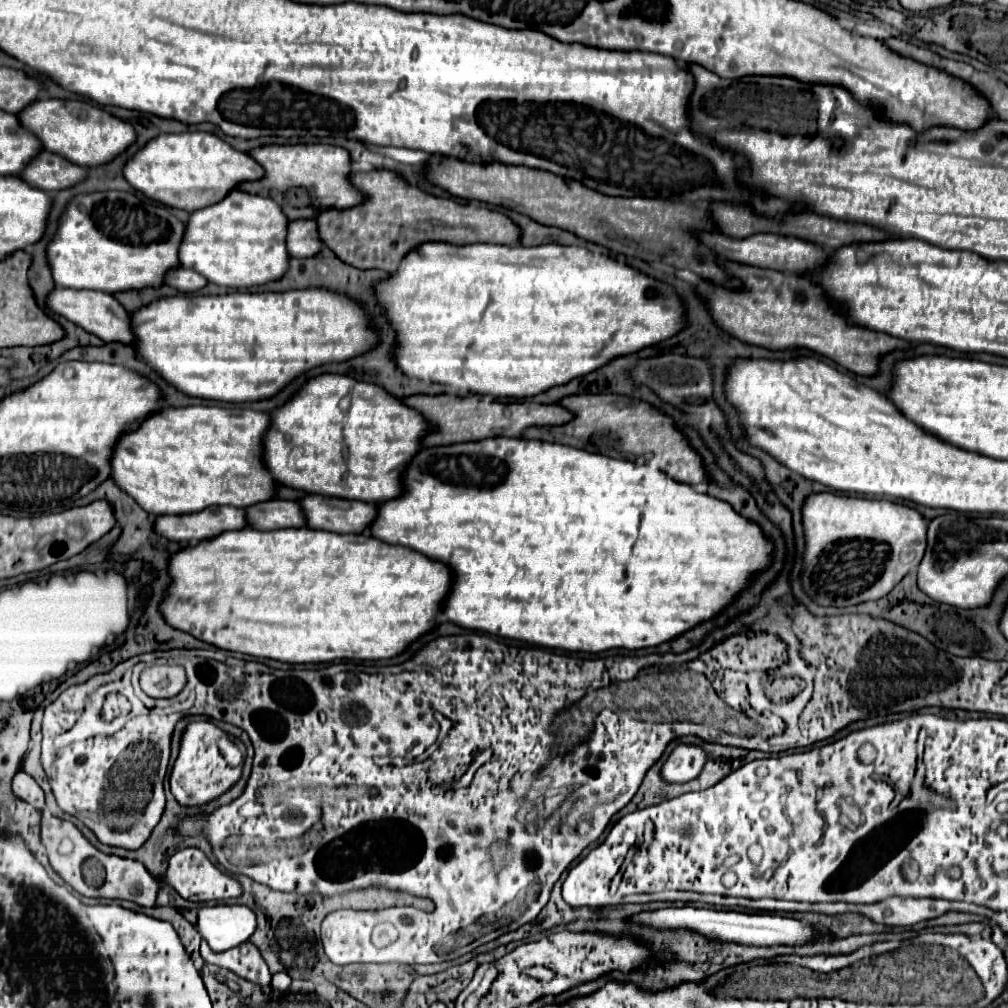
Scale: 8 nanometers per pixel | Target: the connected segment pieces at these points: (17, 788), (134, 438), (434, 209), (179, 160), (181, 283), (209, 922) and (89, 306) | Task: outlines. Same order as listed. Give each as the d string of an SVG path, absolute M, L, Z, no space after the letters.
M19 770L19 778L13 778L13 792L15 796L27 800L29 804L33 804L35 808L43 808L45 806L45 798L43 798L43 790L41 786L23 770Z
M183 406L183 408L161 408L159 412L149 414L147 418L143 418L139 422L139 426L135 430L127 430L123 432L113 448L111 448L111 458L109 458L109 466L111 466L111 480L115 482L115 486L119 490L123 490L125 494L129 494L143 510L159 516L159 514L187 514L187 512L197 512L203 510L207 506L235 506L235 508L247 508L247 504L253 504L255 500L269 500L273 496L273 488L275 482L271 480L271 476L267 476L267 472L263 472L263 464L259 464L259 438L263 436L263 428L267 428L267 414L265 412L255 412L249 408L219 408L219 406Z
M389 170L365 172L365 196L367 198L353 208L327 208L315 218L321 242L343 262L361 270L377 268L391 272L391 268L399 266L403 252L407 252L407 248L415 248L415 244L423 240L449 240L451 244L509 244L519 238L519 228L513 228L513 222L501 212L429 196L419 188L405 184L395 172Z
M179 132L179 134L159 134L151 138L143 148L133 154L123 166L125 180L147 198L157 200L165 206L181 208L191 212L191 208L201 208L203 204L215 204L215 200L223 198L231 188L235 188L243 180L255 180L263 176L263 168L245 152L231 148L227 142L209 132Z
M177 266L177 268L171 268L171 272L167 272L165 284L173 286L181 292L197 292L207 284L207 280L189 268Z
M215 904L197 910L195 928L213 952L225 952L247 942L255 926L255 914L243 904Z
M55 288L49 292L45 298L45 306L53 312L59 314L73 324L85 328L87 332L99 336L103 342L123 342L131 340L131 326L129 326L129 314L127 310L107 292L97 292L97 290L71 290L71 288Z

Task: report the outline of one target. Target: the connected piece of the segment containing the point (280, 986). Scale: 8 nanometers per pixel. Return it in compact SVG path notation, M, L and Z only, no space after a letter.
M277 972L277 974L273 974L273 978L271 978L271 986L275 988L275 990L287 990L289 986L291 986L291 978L285 974L285 972Z

